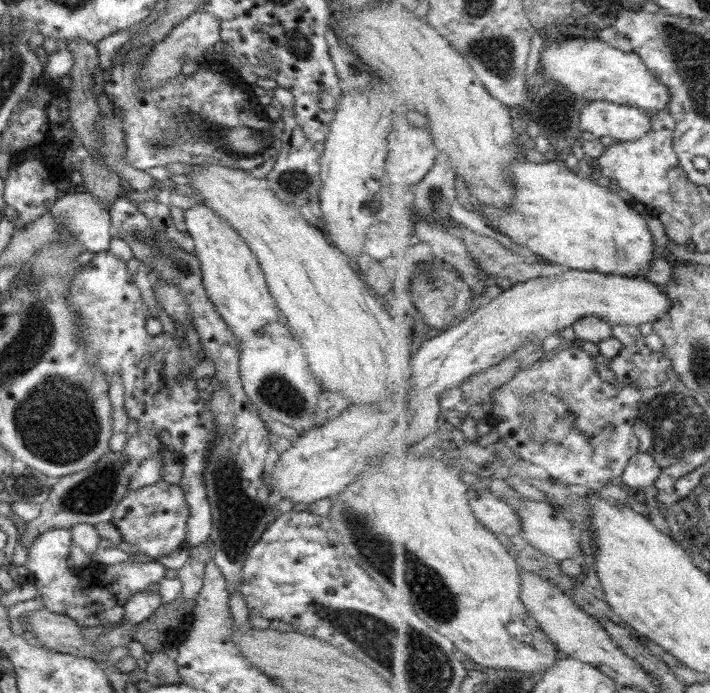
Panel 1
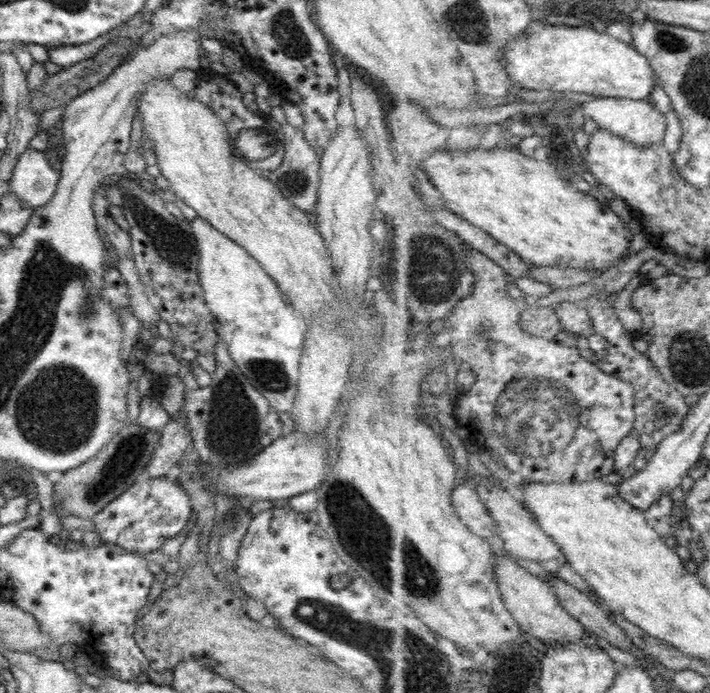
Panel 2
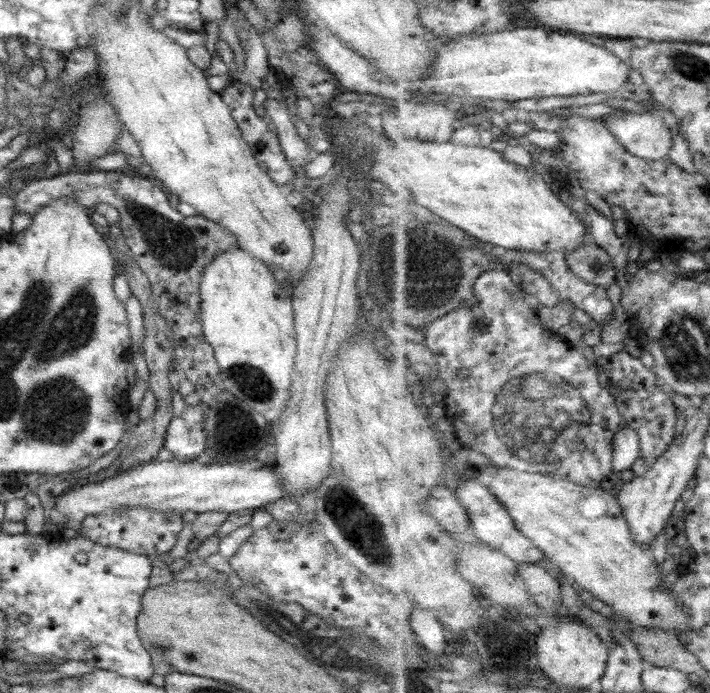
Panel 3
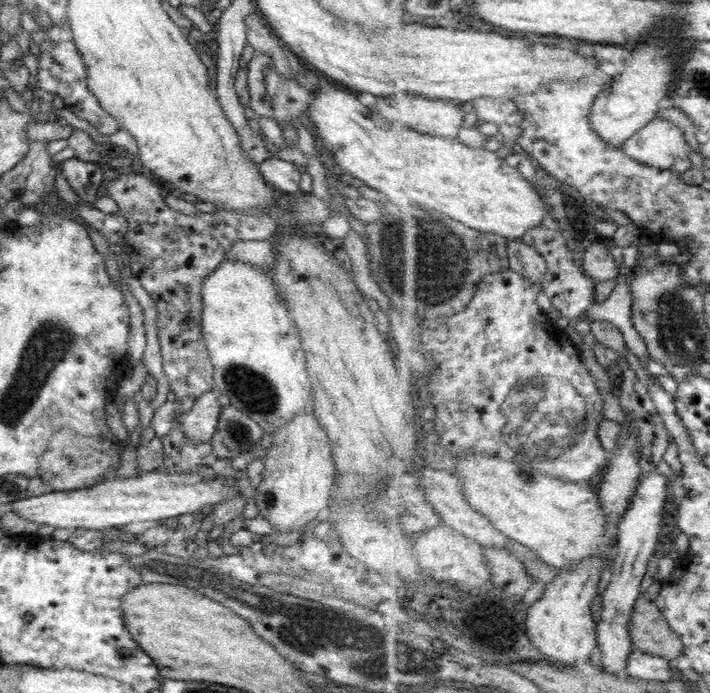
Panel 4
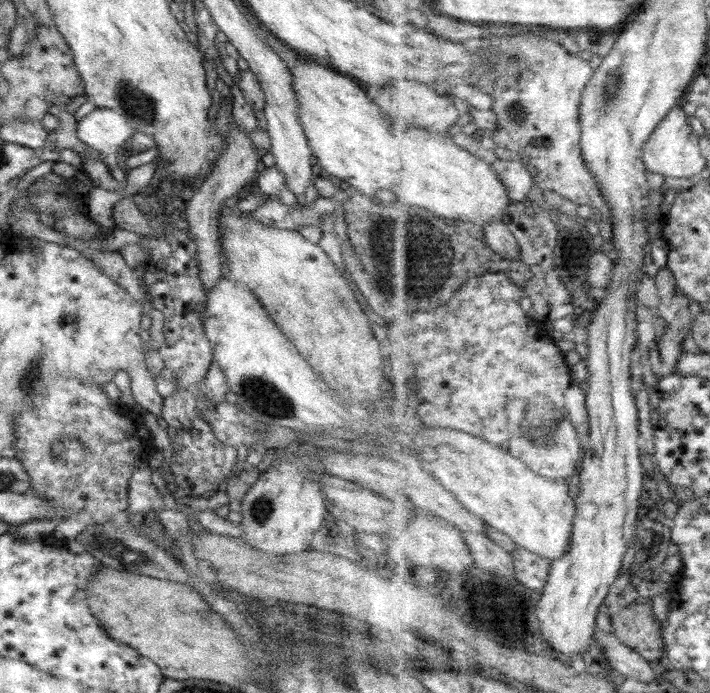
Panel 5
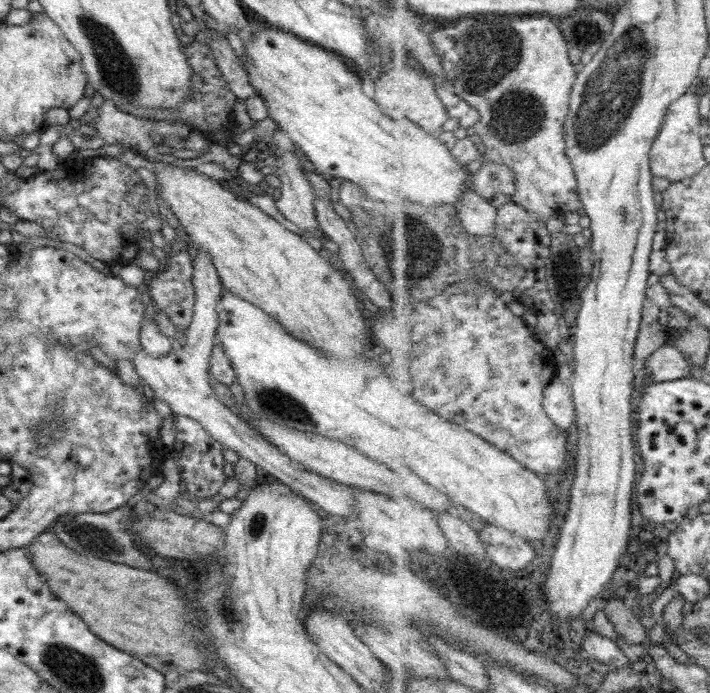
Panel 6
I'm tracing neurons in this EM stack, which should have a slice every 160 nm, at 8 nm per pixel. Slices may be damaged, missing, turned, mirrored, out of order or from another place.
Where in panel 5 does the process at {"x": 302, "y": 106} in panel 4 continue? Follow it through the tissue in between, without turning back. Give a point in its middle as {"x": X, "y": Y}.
{"x": 293, "y": 158}

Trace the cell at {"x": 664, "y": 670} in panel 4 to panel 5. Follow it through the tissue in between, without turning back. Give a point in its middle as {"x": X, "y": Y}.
{"x": 629, "y": 664}

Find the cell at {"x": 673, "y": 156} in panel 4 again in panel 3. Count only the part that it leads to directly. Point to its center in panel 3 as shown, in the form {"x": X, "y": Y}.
{"x": 647, "y": 136}

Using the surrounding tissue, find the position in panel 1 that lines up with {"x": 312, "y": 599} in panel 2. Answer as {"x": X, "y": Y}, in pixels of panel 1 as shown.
{"x": 318, "y": 599}

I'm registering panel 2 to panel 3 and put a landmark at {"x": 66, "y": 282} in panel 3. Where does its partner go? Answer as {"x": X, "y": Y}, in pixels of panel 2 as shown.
{"x": 68, "y": 278}

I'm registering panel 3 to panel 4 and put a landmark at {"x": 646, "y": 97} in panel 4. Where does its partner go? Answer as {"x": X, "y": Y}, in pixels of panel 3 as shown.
{"x": 649, "y": 96}

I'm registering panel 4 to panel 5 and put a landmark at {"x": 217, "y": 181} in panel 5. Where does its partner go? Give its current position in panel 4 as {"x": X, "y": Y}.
{"x": 214, "y": 175}

